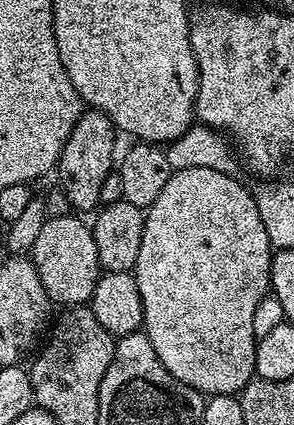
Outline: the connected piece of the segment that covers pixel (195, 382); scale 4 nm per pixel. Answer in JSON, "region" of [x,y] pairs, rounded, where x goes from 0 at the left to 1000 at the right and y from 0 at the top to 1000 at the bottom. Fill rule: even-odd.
{"region":[[[667,395],[629,400],[622,419],[660,419],[660,428],[605,428],[605,419],[582,414],[571,433],[558,433],[558,452],[531,461],[531,471],[493,496],[490,565],[476,565],[476,602],[463,602],[463,621],[452,631],[452,649],[476,678],[476,706],[490,715],[490,744],[483,762],[503,800],[517,800],[517,819],[531,819],[531,838],[544,838],[544,856],[599,885],[626,904],[673,920],[690,932],[718,927],[806,929],[867,887],[864,840],[871,838],[871,798],[850,765],[864,741],[871,715],[912,696],[918,682],[918,609],[925,581],[912,565],[912,546],[898,536],[891,492],[878,487],[878,468],[837,438],[806,428],[796,409],[765,409],[735,395]]]}

